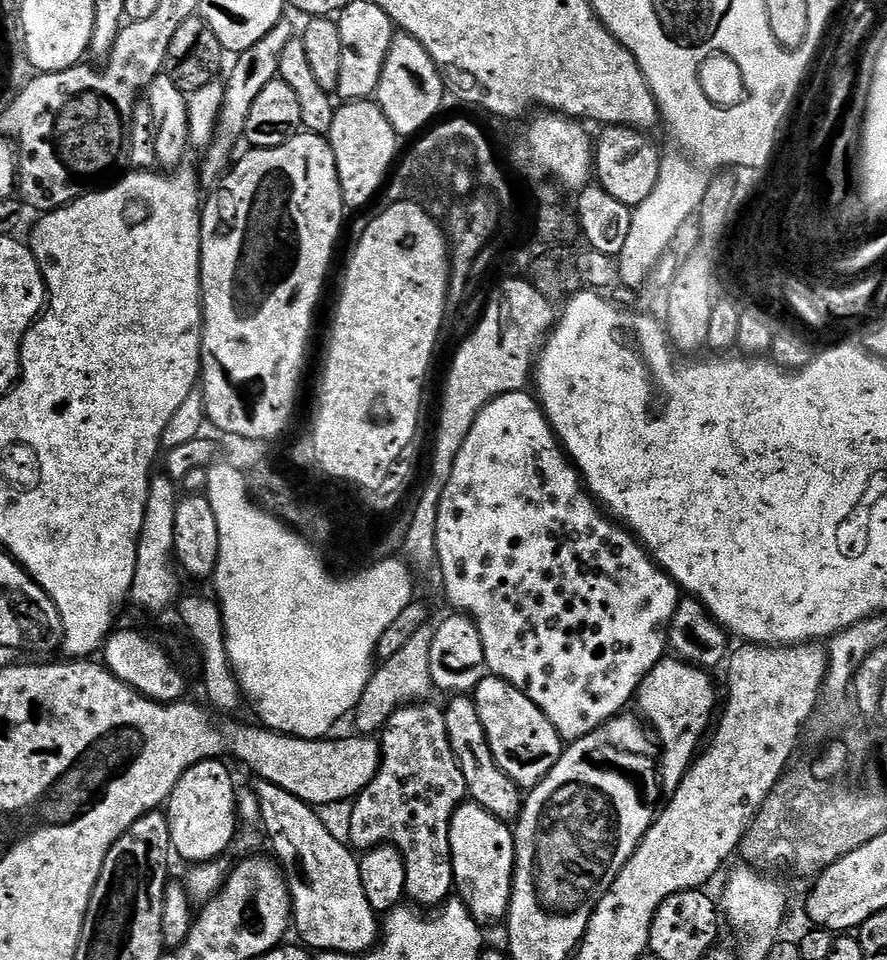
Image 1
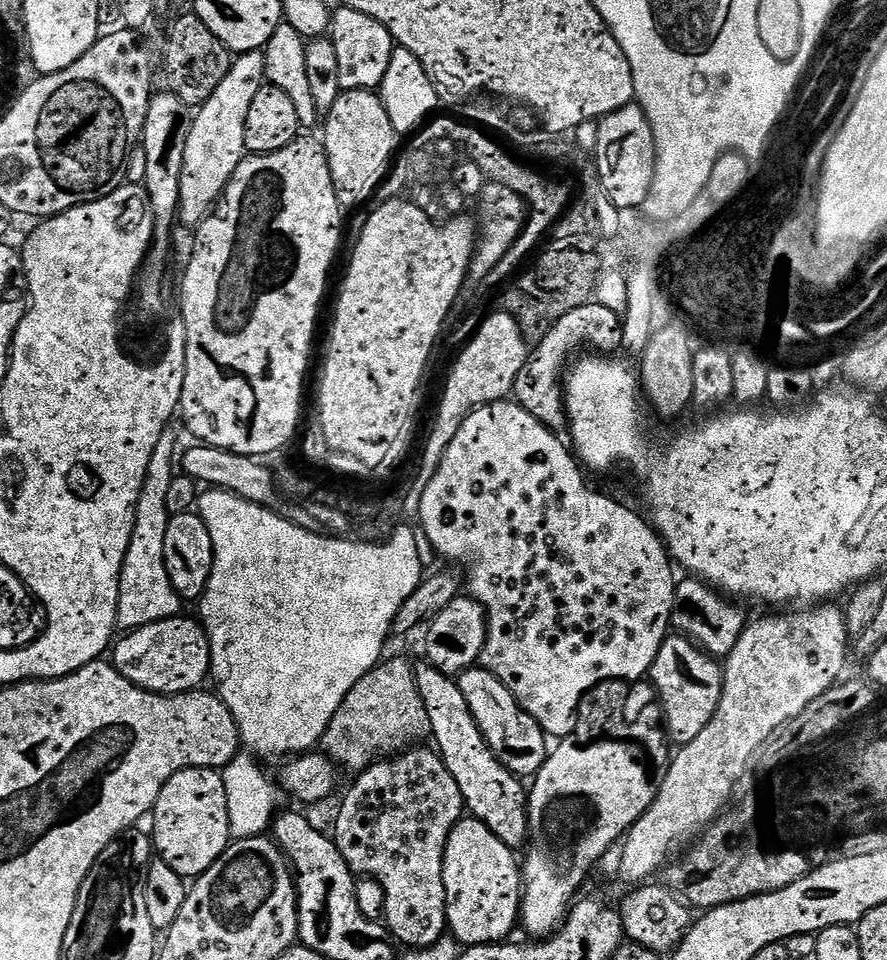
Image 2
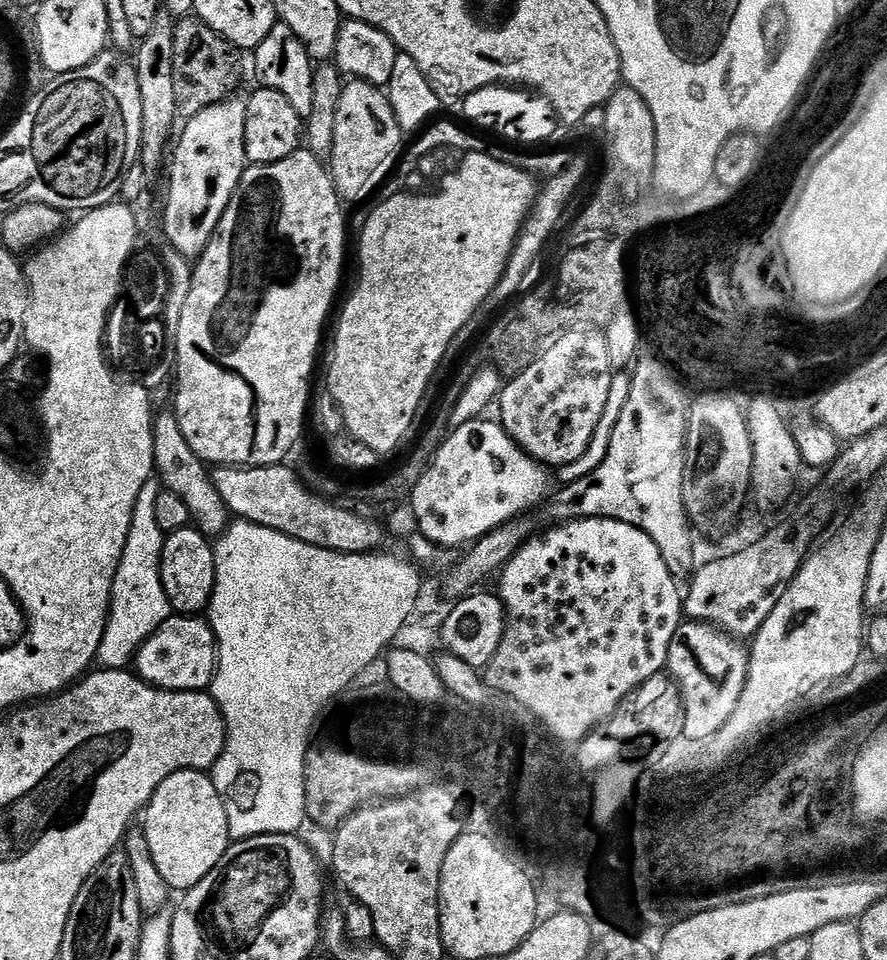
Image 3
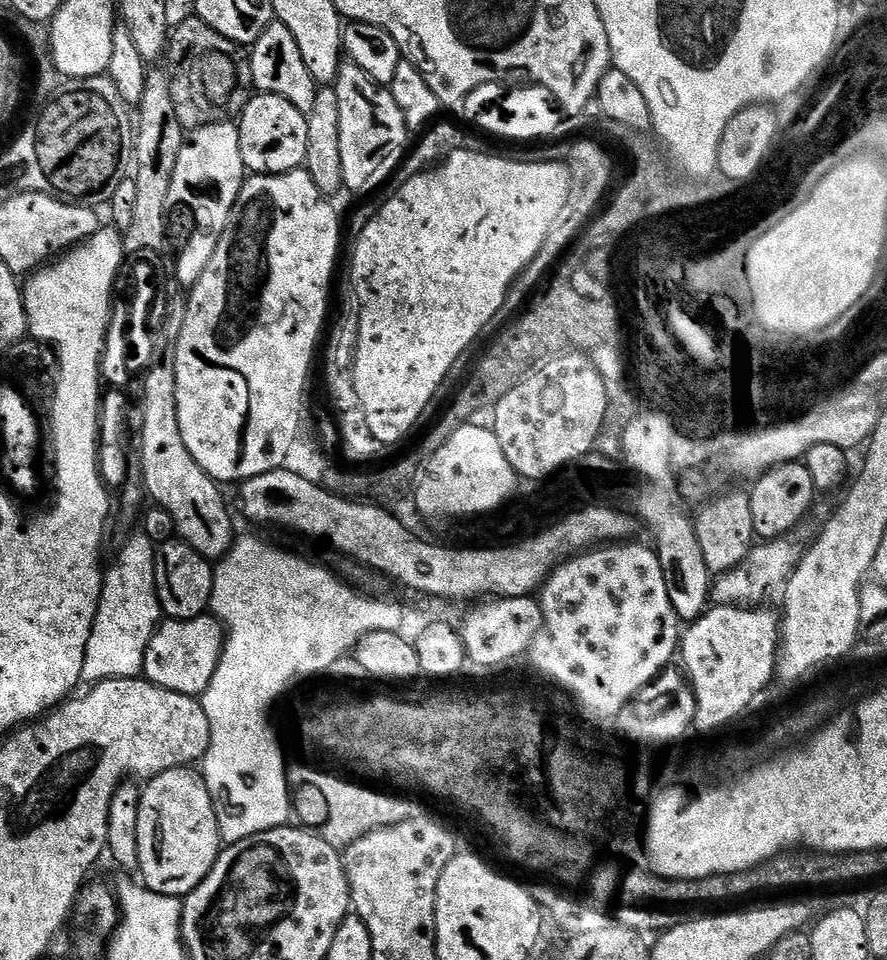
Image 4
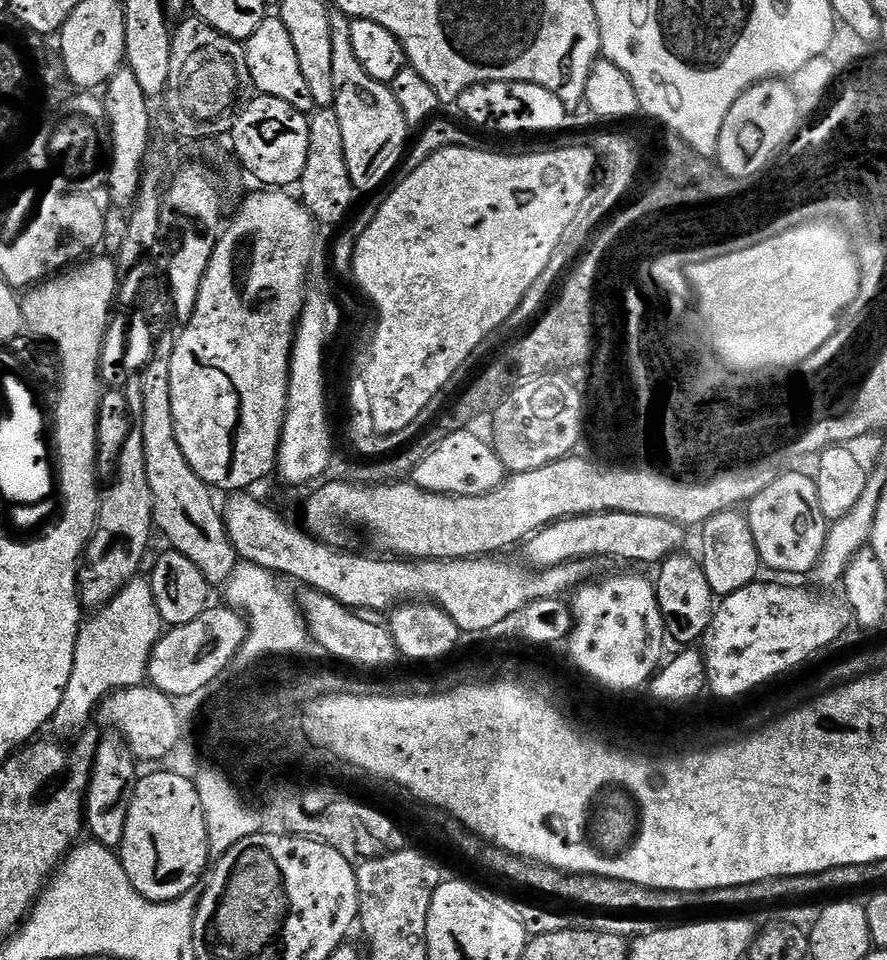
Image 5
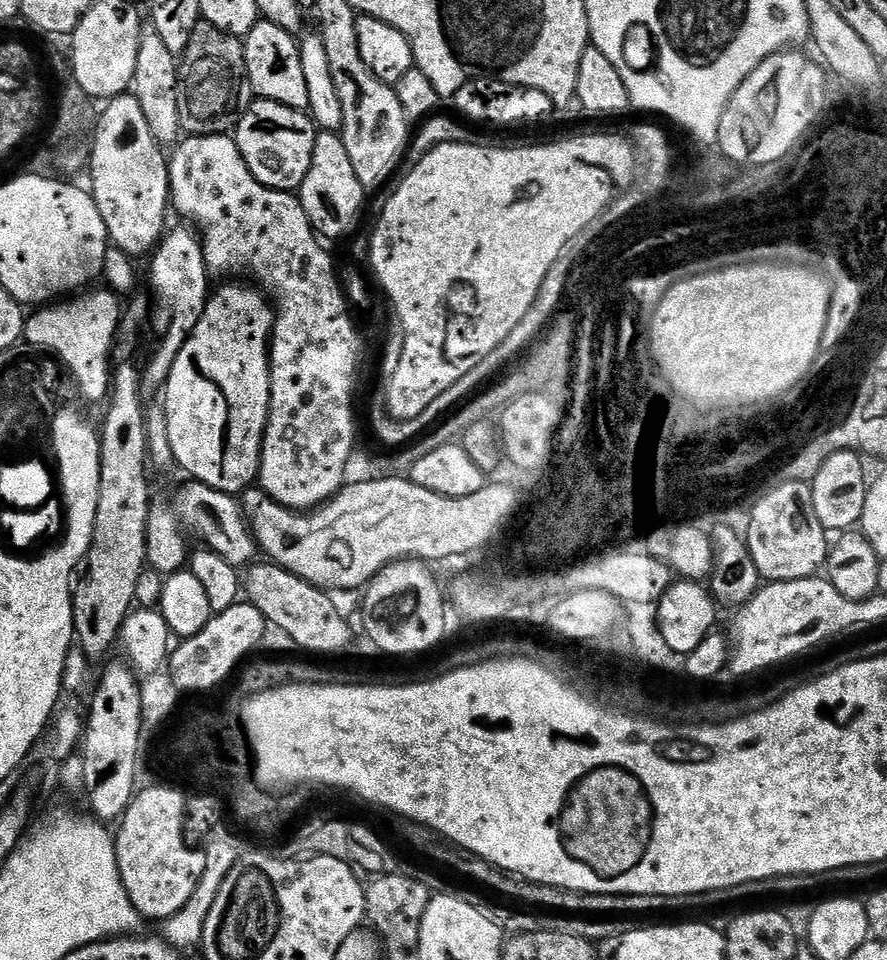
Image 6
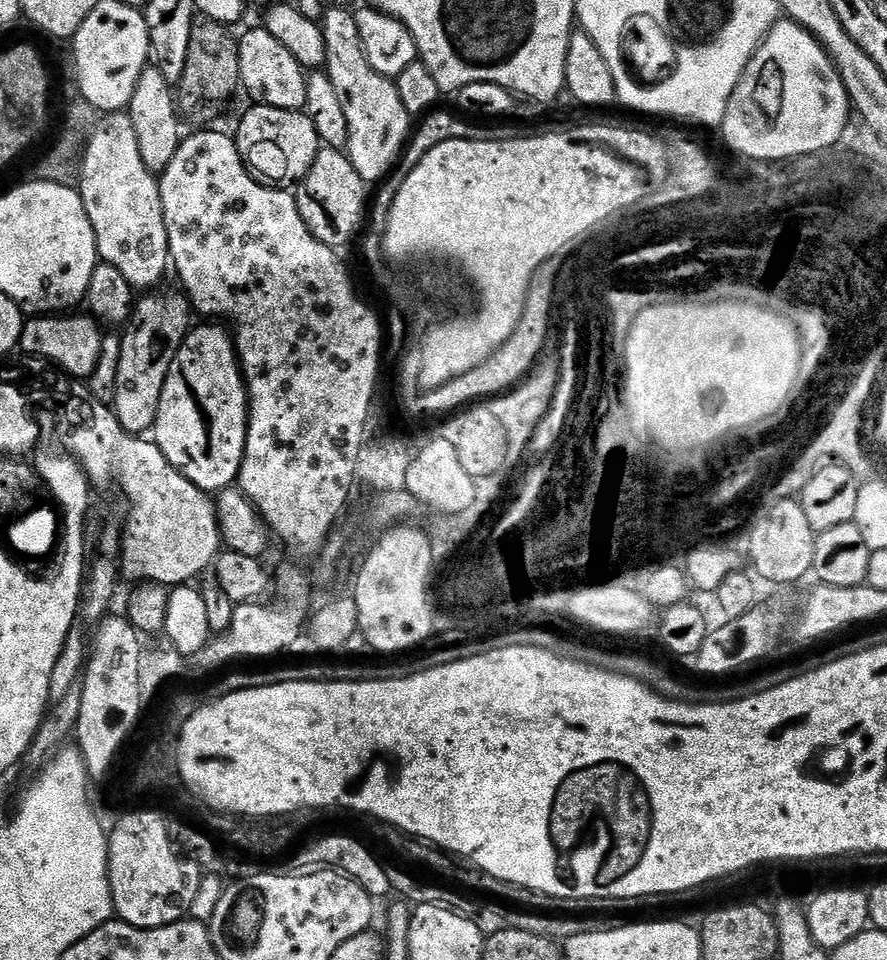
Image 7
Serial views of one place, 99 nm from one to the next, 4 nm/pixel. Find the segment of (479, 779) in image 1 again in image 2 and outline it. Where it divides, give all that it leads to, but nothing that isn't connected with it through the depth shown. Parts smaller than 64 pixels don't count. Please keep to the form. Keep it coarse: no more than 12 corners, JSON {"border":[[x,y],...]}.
{"border":[[417,663],[431,739],[465,809],[529,843],[528,792],[484,740],[459,683]]}

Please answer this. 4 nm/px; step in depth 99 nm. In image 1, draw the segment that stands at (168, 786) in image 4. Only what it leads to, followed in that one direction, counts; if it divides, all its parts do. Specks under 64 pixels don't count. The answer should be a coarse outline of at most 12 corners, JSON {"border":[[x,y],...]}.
{"border":[[223,759],[178,778],[166,801],[172,852],[223,857],[236,836],[238,787]]}

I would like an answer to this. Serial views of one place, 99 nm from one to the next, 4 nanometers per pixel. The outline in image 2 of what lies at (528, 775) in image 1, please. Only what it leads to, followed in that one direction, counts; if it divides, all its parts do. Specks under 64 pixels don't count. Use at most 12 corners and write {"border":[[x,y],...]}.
{"border":[[486,669],[458,683],[478,730],[518,777],[535,777],[550,740]]}

